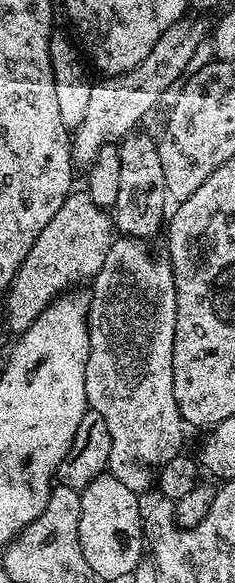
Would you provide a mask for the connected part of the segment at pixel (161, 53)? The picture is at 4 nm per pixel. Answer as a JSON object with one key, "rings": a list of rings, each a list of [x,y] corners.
{"rings":[[[183,18],[168,26],[168,30],[156,38],[156,46],[148,50],[144,62],[132,66],[132,70],[115,76],[103,75],[98,78],[102,80],[93,81],[84,122],[72,132],[70,153],[75,169],[89,170],[96,154],[100,154],[104,146],[118,144],[135,131],[141,125],[138,123],[161,102],[162,95],[187,75],[188,62],[192,62],[196,46],[207,43],[208,40],[208,24],[206,28],[204,21],[190,19]]]}

